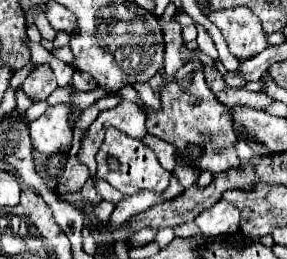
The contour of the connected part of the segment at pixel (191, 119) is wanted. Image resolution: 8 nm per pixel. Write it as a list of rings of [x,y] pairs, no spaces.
[[[200,68],[192,70],[190,88],[182,88],[182,86],[178,86],[178,82],[168,82],[156,94],[160,98],[160,110],[152,110],[152,108],[144,106],[144,110],[148,114],[146,130],[150,134],[174,144],[174,148],[178,152],[186,152],[190,146],[200,144],[202,146],[200,158],[192,164],[192,168],[198,172],[208,170],[208,172],[212,172],[212,176],[216,176],[220,172],[242,168],[242,162],[234,148],[234,144],[238,142],[238,136],[232,126],[230,108],[222,106],[216,100],[214,92],[208,88],[208,84],[204,80],[204,72]]]

